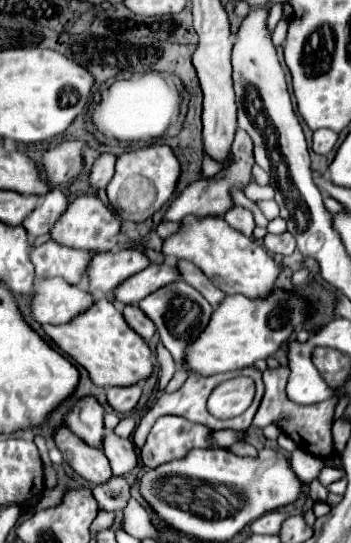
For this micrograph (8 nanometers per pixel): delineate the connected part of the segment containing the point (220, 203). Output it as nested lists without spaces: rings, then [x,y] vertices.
[[[238,131],[234,145],[232,145],[232,161],[214,177],[210,179],[200,179],[192,185],[188,185],[168,207],[164,219],[166,221],[180,221],[186,215],[218,215],[224,217],[226,211],[230,211],[234,207],[232,201],[232,189],[246,189],[246,185],[252,183],[252,167],[254,167],[254,143],[250,139],[250,135],[246,131]]]

